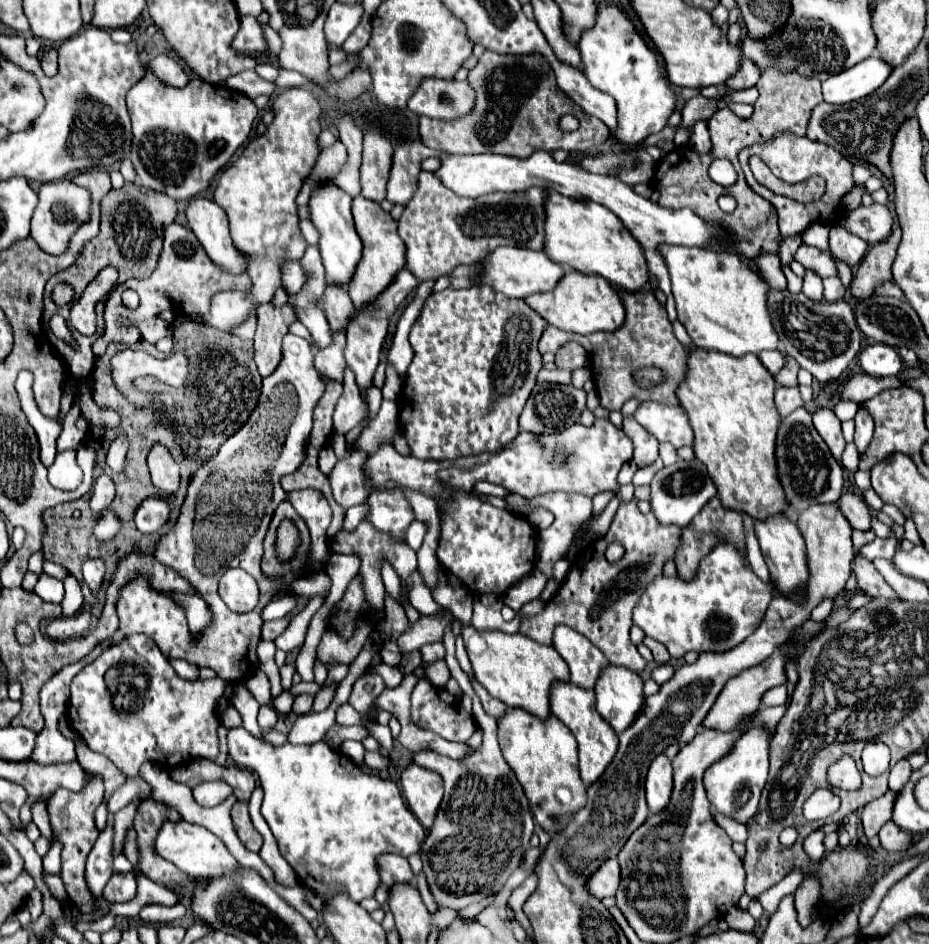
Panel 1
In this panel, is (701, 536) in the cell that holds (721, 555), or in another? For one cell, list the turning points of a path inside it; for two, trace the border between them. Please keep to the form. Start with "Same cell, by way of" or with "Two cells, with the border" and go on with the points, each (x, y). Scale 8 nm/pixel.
Two cells, with the border (678, 574), (688, 580), (692, 578), (702, 558), (711, 549), (714, 549), (717, 543), (729, 542), (735, 544), (745, 553)

